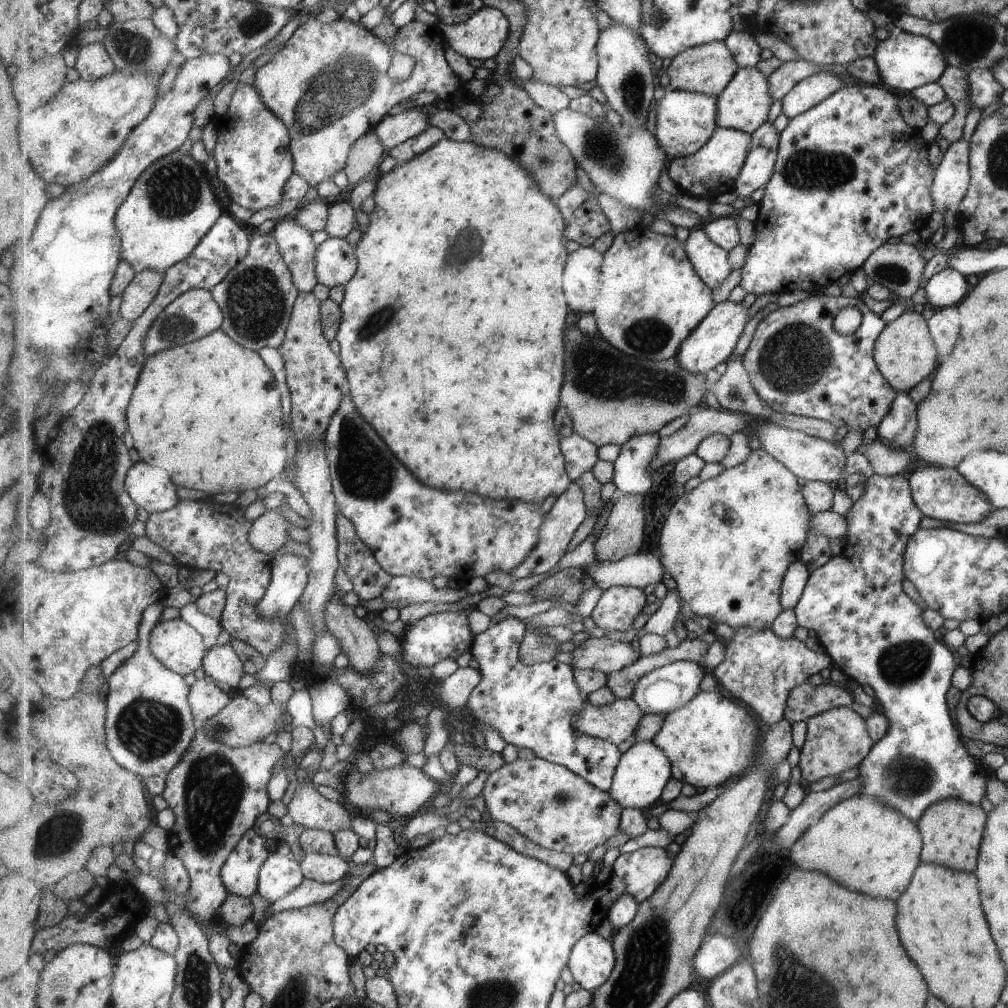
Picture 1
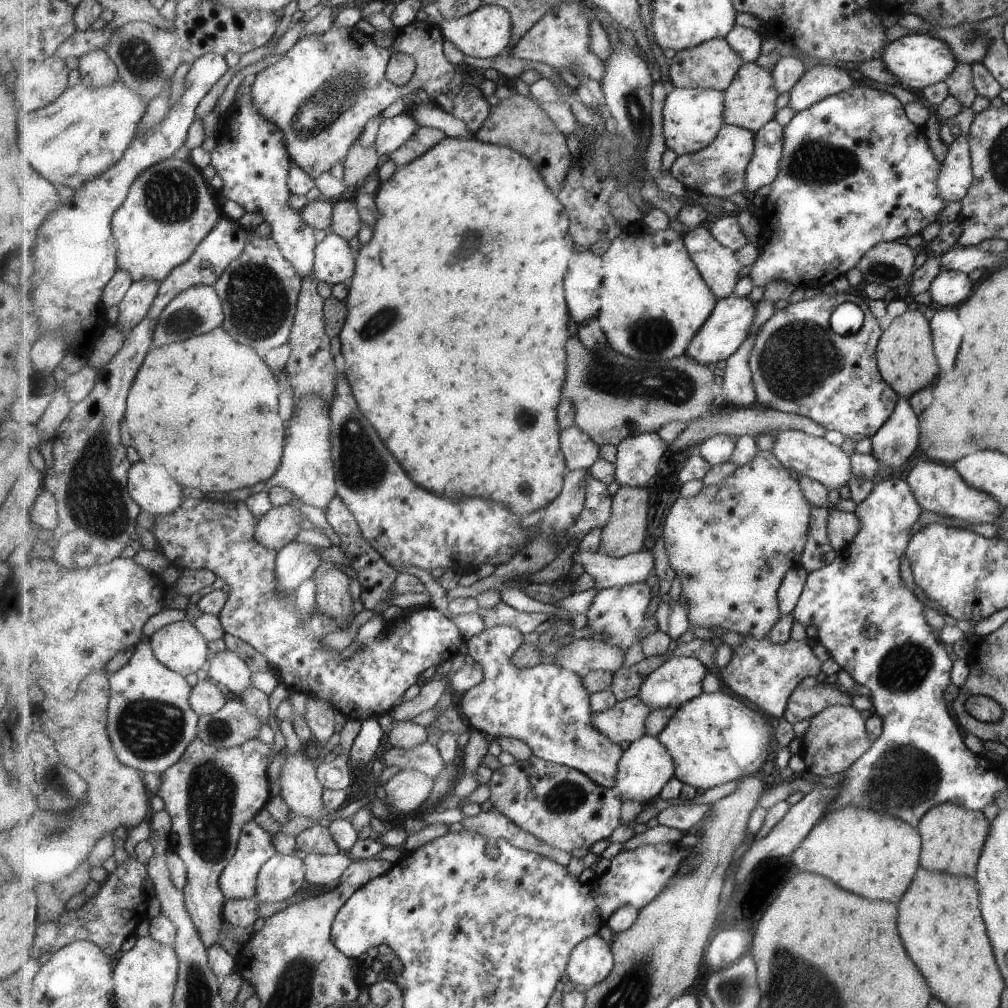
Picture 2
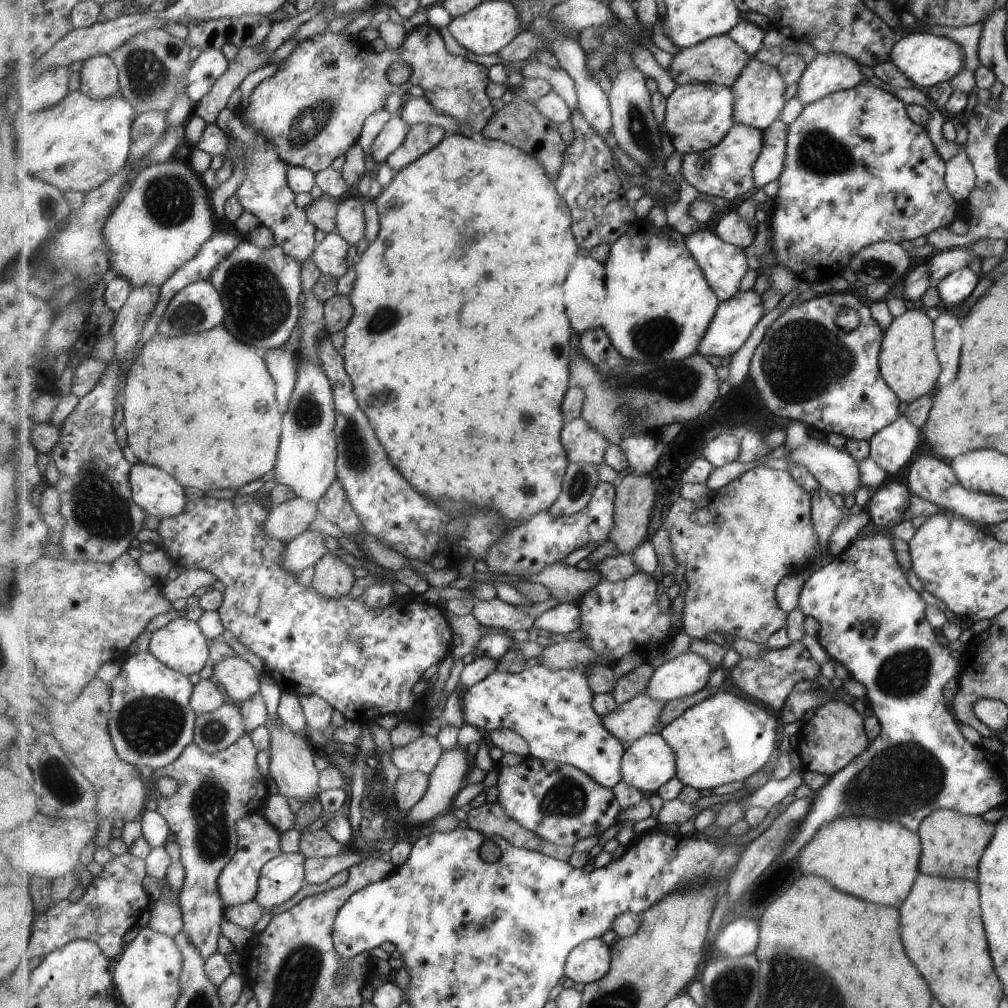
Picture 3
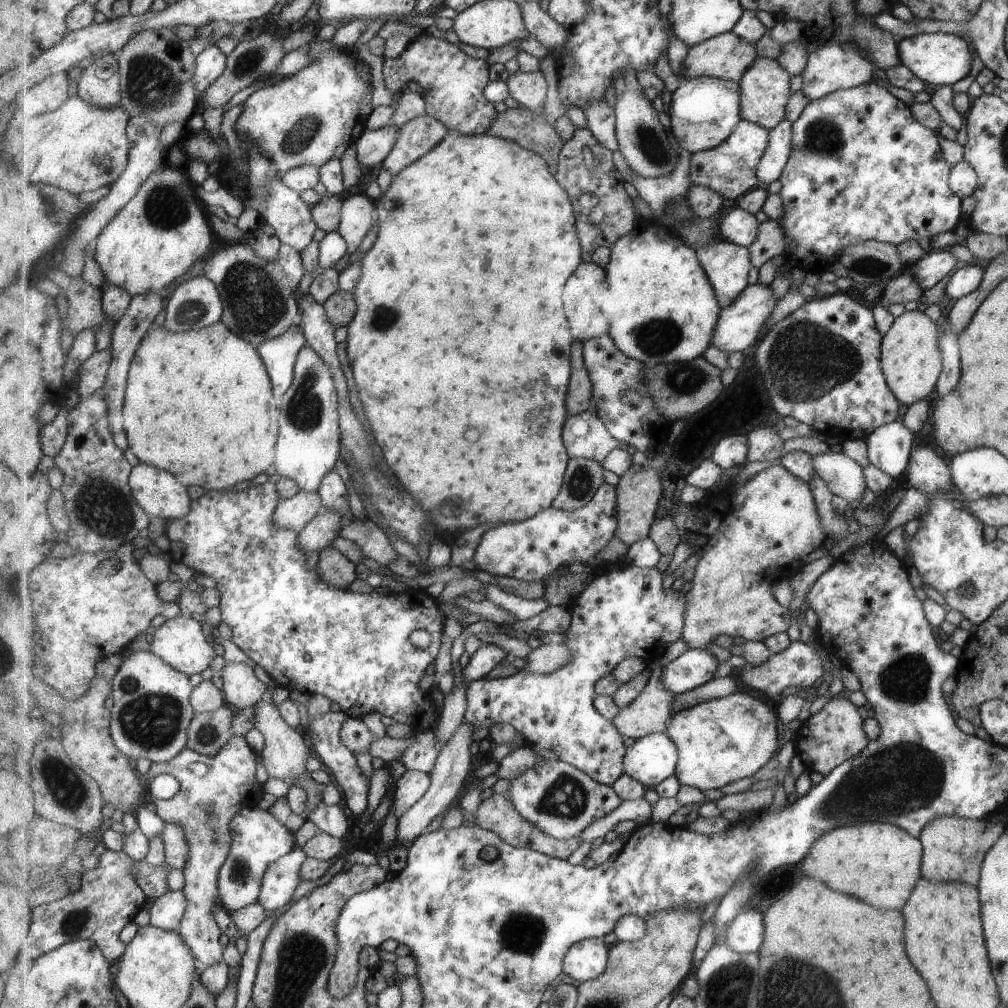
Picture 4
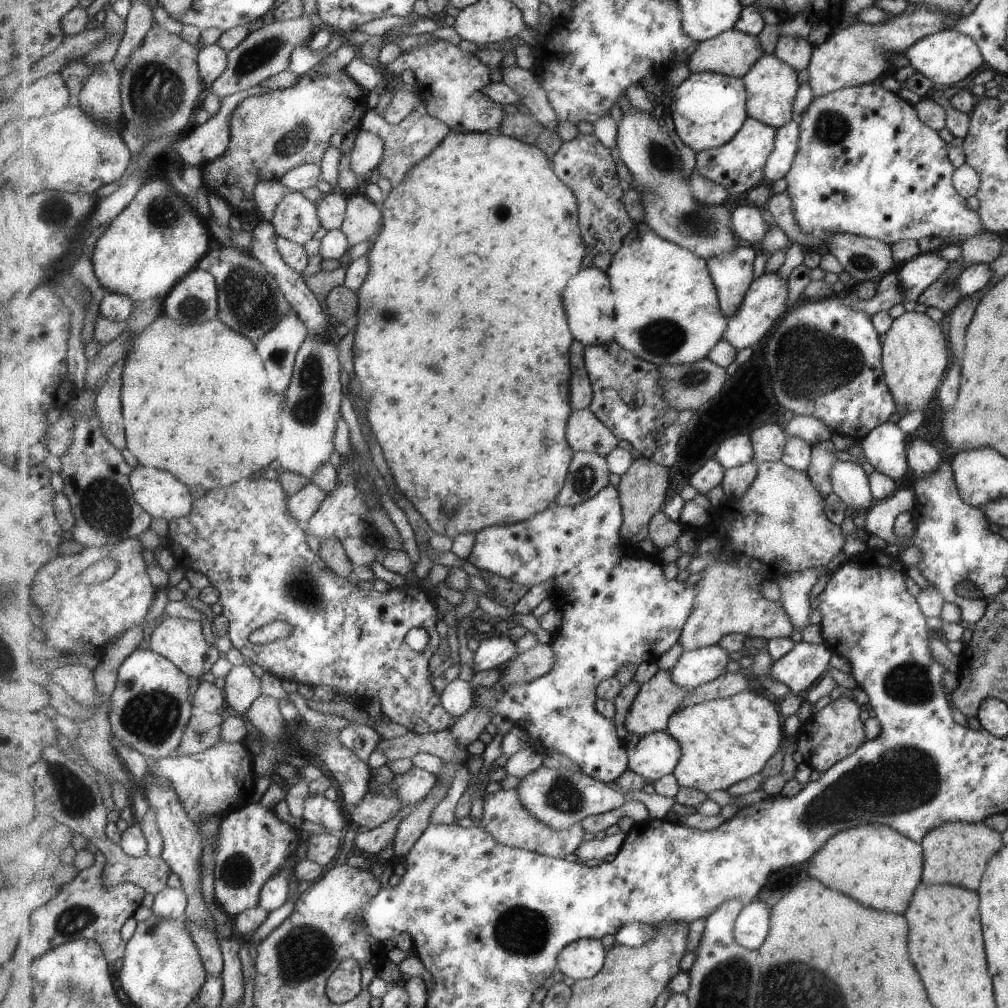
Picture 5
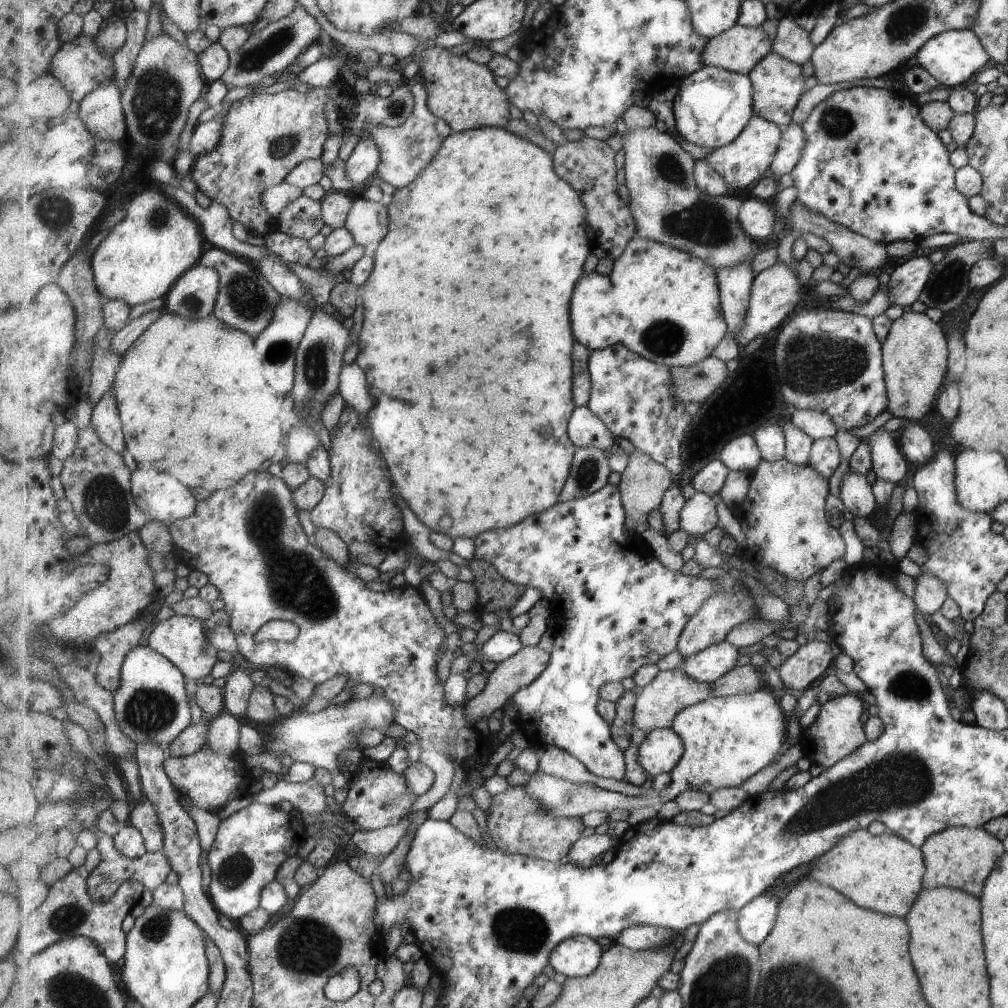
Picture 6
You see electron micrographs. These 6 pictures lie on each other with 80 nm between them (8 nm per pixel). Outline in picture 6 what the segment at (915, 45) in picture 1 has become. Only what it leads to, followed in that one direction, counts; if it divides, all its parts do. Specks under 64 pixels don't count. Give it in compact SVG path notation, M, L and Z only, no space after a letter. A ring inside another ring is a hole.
M955 29L943 31L935 35L919 50L917 62L937 80L941 87L957 87L965 82L975 70L979 70L989 60L986 50L983 48L979 36L971 29Z

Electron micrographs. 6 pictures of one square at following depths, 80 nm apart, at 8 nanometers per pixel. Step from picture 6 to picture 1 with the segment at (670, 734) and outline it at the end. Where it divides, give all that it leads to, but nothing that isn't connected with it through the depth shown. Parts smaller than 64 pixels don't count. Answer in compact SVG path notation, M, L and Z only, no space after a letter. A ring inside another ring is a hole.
M636 741L622 754L609 792L612 799L615 799L623 809L651 809L662 802L664 788L673 776L671 759L658 744L653 741Z

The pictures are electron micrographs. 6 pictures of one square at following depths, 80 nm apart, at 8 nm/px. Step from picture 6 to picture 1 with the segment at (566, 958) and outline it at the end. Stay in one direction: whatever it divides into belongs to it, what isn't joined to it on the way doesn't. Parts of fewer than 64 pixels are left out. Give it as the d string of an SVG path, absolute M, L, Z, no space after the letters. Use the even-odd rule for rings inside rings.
M597 932L586 934L574 946L574 950L570 954L570 962L568 968L573 974L575 982L579 983L581 988L596 991L602 984L610 979L611 973L616 965L616 952L613 941L605 940L603 936L599 936Z

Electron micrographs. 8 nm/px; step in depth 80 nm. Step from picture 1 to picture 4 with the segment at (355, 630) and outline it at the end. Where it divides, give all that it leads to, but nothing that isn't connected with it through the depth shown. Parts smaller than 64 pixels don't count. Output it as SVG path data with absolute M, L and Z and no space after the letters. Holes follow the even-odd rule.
M325 547L319 554L319 578L337 587L347 587L355 580L355 566L337 547Z

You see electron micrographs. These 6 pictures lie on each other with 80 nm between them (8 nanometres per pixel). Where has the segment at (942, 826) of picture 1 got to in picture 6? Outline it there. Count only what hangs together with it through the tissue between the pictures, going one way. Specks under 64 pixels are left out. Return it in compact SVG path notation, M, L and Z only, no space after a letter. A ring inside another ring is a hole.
M951 827L929 836L922 844L923 861L927 862L927 876L923 876L923 888L949 886L963 890L971 896L979 896L983 882L1004 854L1002 841L991 836L983 827Z

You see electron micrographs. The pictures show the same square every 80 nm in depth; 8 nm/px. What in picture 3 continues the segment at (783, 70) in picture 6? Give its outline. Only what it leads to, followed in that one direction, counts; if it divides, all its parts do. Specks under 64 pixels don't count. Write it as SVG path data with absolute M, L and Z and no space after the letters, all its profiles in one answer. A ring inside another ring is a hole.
M751 59L751 62L743 69L739 80L732 86L735 95L735 122L751 125L762 131L769 128L777 119L780 119L786 107L787 85L784 74L778 66L774 67L759 59Z

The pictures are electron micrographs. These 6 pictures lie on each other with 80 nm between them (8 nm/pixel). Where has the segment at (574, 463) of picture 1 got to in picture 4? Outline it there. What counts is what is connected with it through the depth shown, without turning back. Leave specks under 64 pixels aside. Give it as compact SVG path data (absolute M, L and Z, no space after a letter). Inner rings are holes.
M590 410L567 419L564 441L572 457L598 460L600 463L623 445Z

